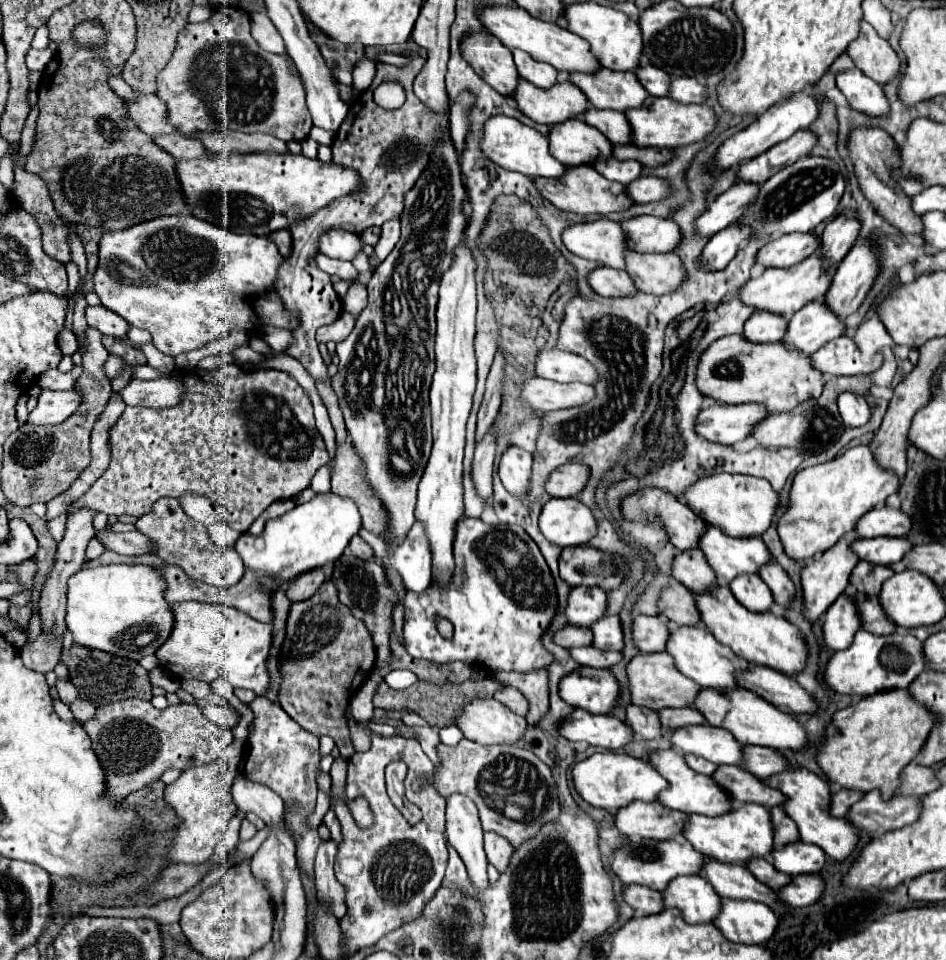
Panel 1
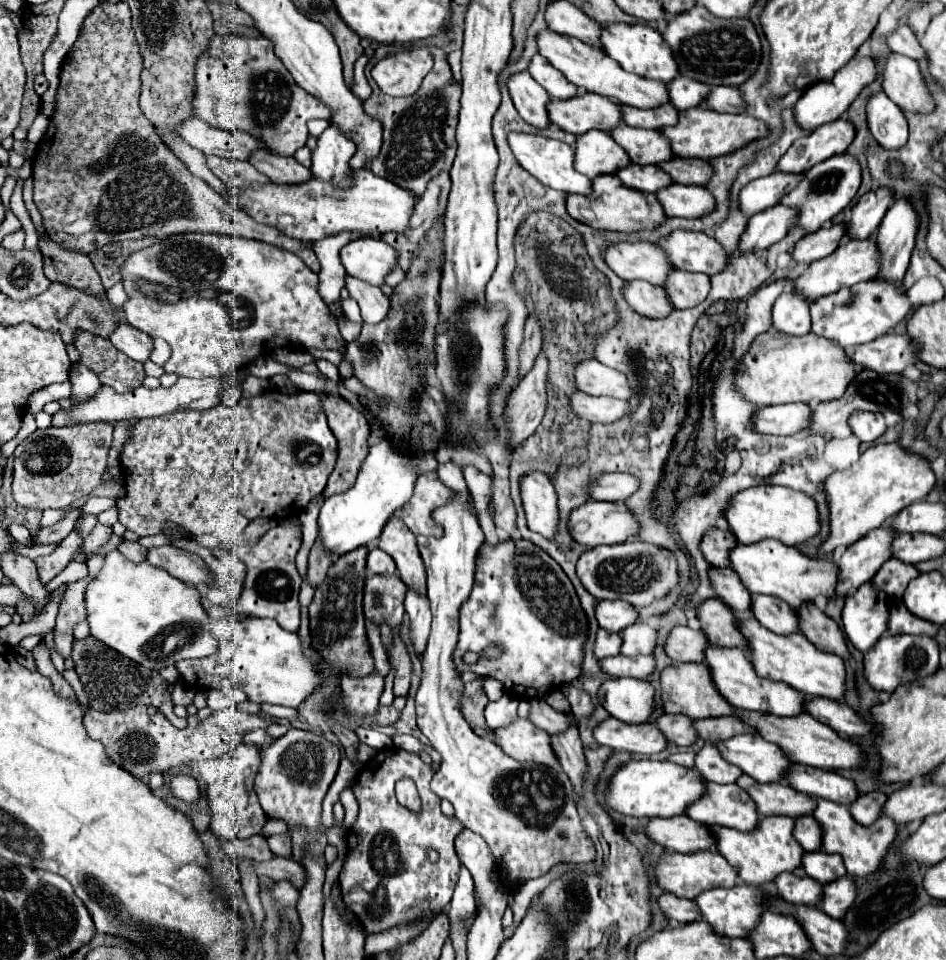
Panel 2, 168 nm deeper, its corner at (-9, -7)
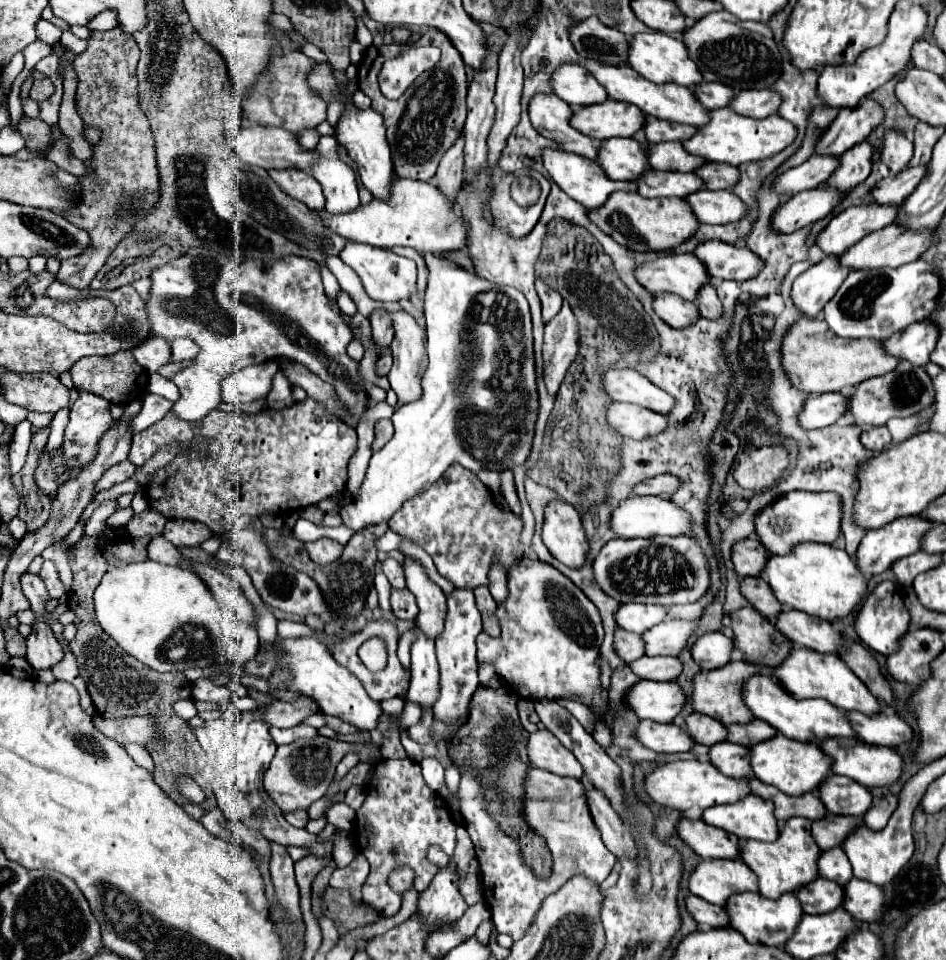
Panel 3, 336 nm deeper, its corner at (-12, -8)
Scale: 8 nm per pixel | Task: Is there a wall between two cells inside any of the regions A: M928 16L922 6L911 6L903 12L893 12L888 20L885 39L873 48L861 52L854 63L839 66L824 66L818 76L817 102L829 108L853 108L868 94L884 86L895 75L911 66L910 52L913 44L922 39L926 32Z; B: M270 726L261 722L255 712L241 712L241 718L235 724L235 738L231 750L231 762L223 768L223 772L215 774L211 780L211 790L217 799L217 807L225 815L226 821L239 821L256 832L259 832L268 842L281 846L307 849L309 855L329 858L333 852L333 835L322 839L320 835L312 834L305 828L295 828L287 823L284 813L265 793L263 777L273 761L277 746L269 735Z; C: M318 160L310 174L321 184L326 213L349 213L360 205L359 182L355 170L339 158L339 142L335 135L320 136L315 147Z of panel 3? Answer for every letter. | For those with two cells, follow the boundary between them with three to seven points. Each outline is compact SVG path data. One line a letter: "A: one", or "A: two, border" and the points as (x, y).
A: one
B: one
C: one

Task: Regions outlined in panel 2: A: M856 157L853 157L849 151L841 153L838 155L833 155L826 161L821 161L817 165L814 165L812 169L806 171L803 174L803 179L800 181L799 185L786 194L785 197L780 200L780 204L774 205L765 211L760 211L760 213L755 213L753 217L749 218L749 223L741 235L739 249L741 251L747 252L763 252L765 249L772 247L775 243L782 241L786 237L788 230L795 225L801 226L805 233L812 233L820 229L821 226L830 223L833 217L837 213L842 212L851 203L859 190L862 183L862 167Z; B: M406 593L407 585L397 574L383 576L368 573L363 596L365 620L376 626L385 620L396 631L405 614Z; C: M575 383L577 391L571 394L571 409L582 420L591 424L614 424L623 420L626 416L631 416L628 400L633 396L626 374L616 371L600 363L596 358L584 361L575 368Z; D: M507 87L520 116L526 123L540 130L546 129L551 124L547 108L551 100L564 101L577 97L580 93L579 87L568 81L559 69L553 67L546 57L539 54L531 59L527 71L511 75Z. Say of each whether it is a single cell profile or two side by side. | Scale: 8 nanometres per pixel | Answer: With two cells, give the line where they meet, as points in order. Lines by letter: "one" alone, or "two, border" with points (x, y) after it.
A: two, border (780, 204), (793, 206), (797, 210), (797, 224)
B: one
C: two, border (577, 390), (582, 390), (588, 394), (607, 395), (627, 401)
D: two, border (527, 70), (540, 85), (551, 99)

